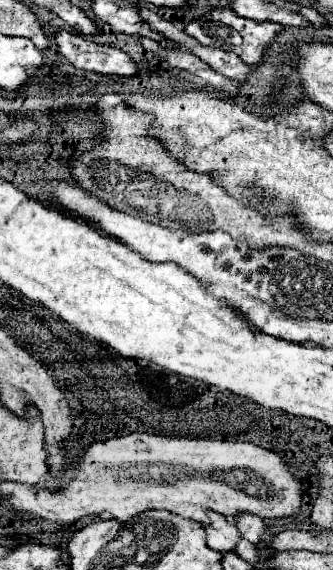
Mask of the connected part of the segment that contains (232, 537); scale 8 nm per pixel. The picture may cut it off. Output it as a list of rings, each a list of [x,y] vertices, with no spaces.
[[[208,511],[208,519],[210,519],[210,523],[204,525],[206,545],[210,549],[220,551],[220,553],[234,551],[234,547],[238,543],[238,537],[240,537],[234,523],[230,519],[226,519],[224,515],[216,513],[216,511]]]

